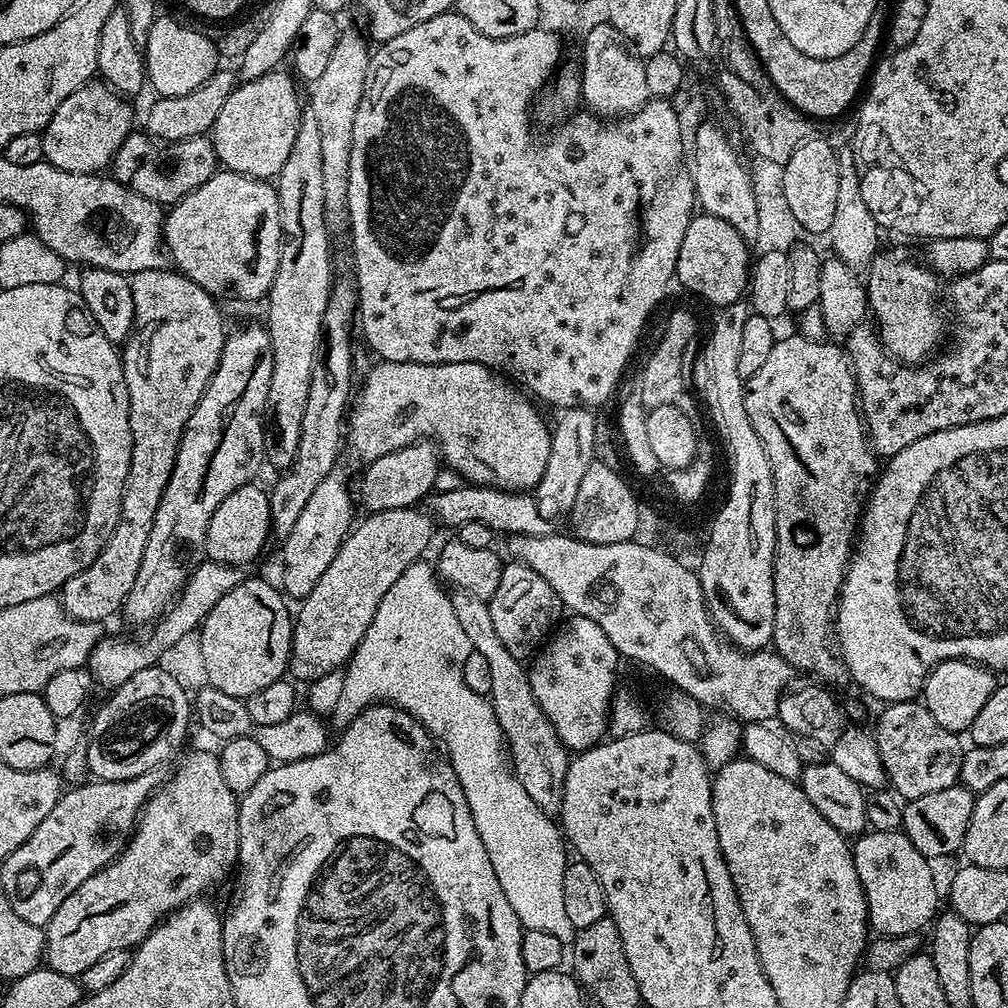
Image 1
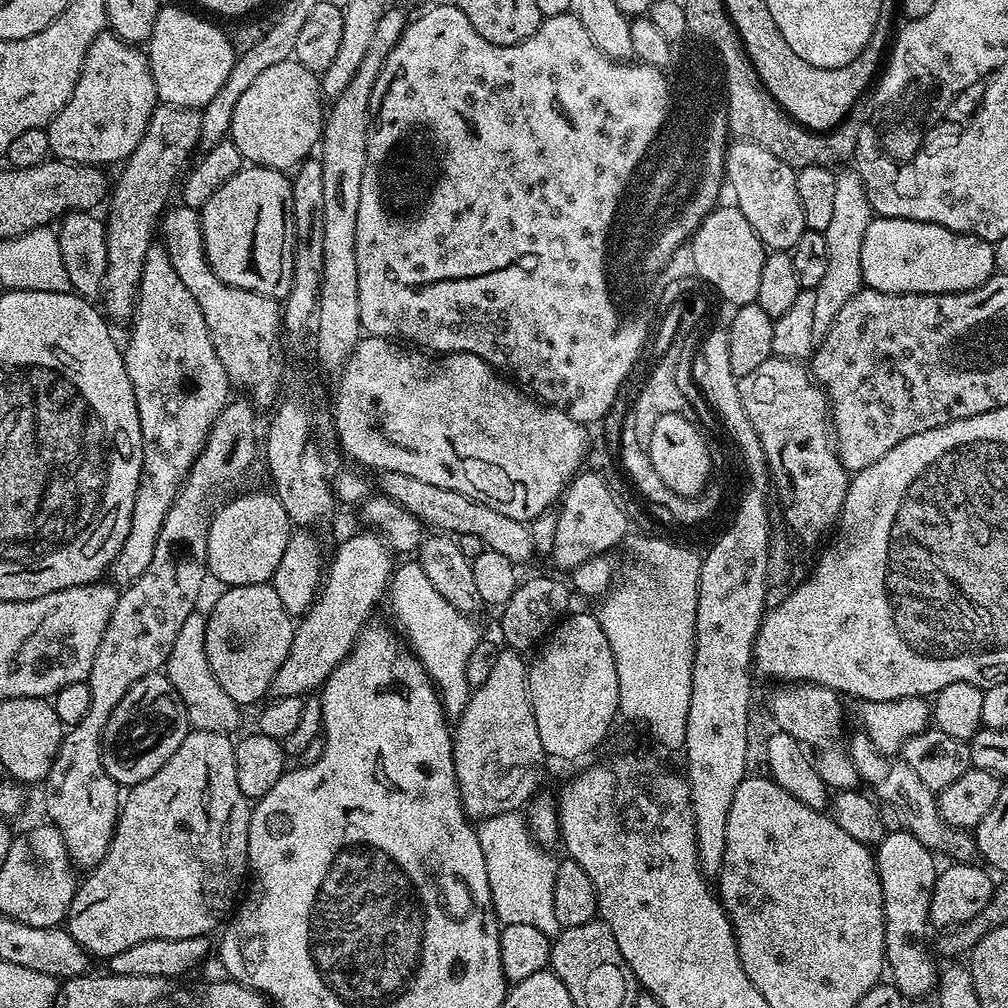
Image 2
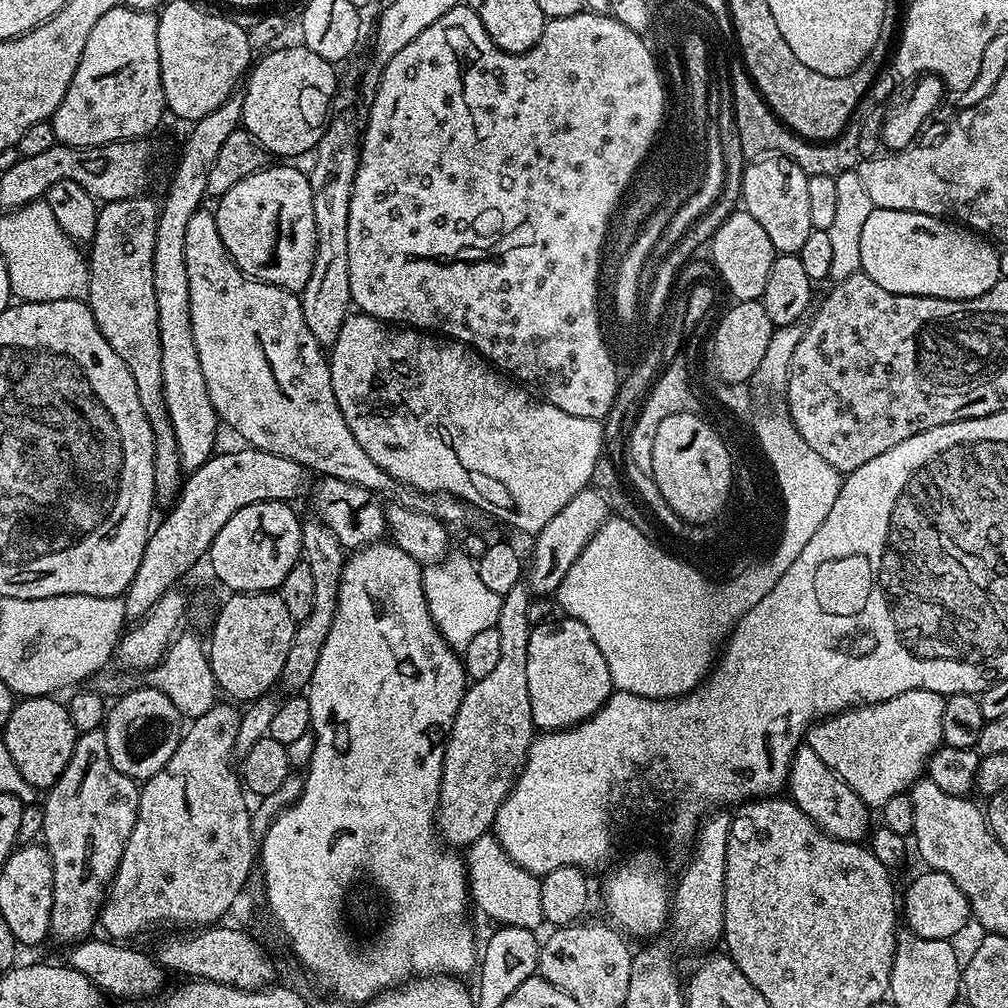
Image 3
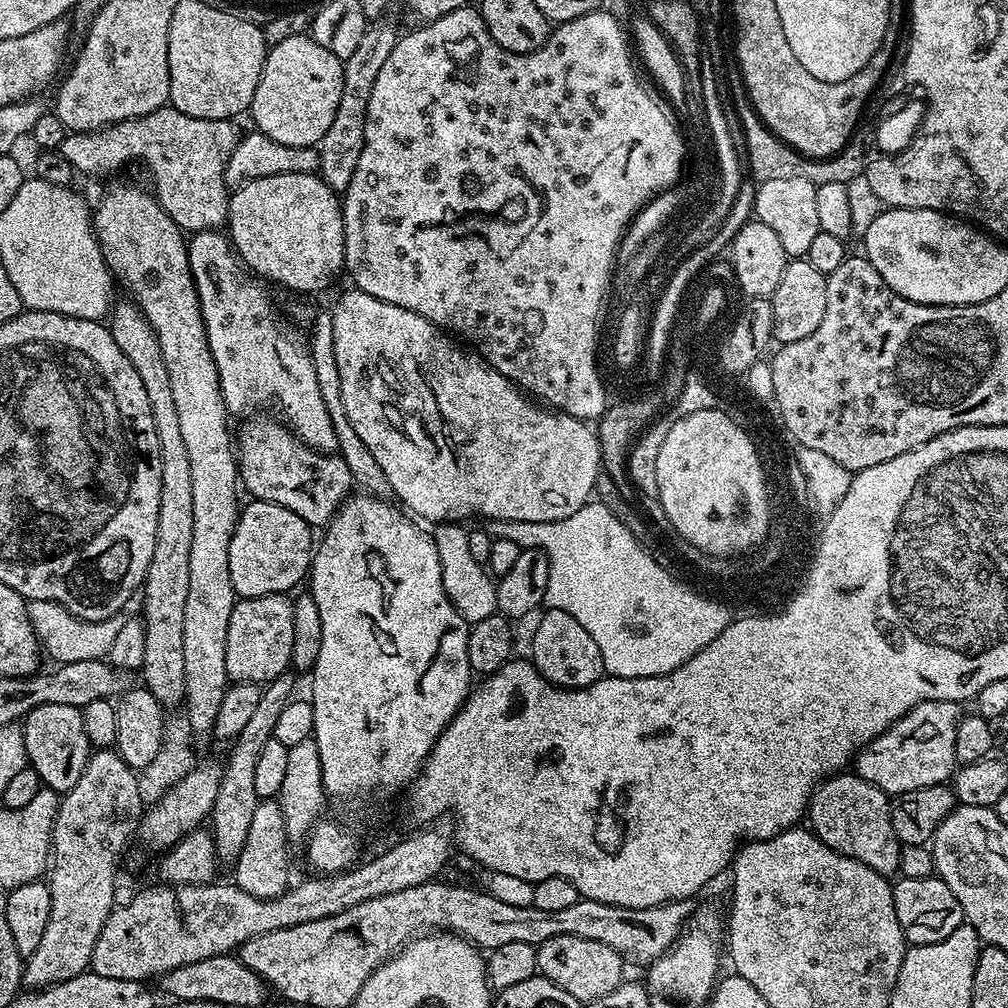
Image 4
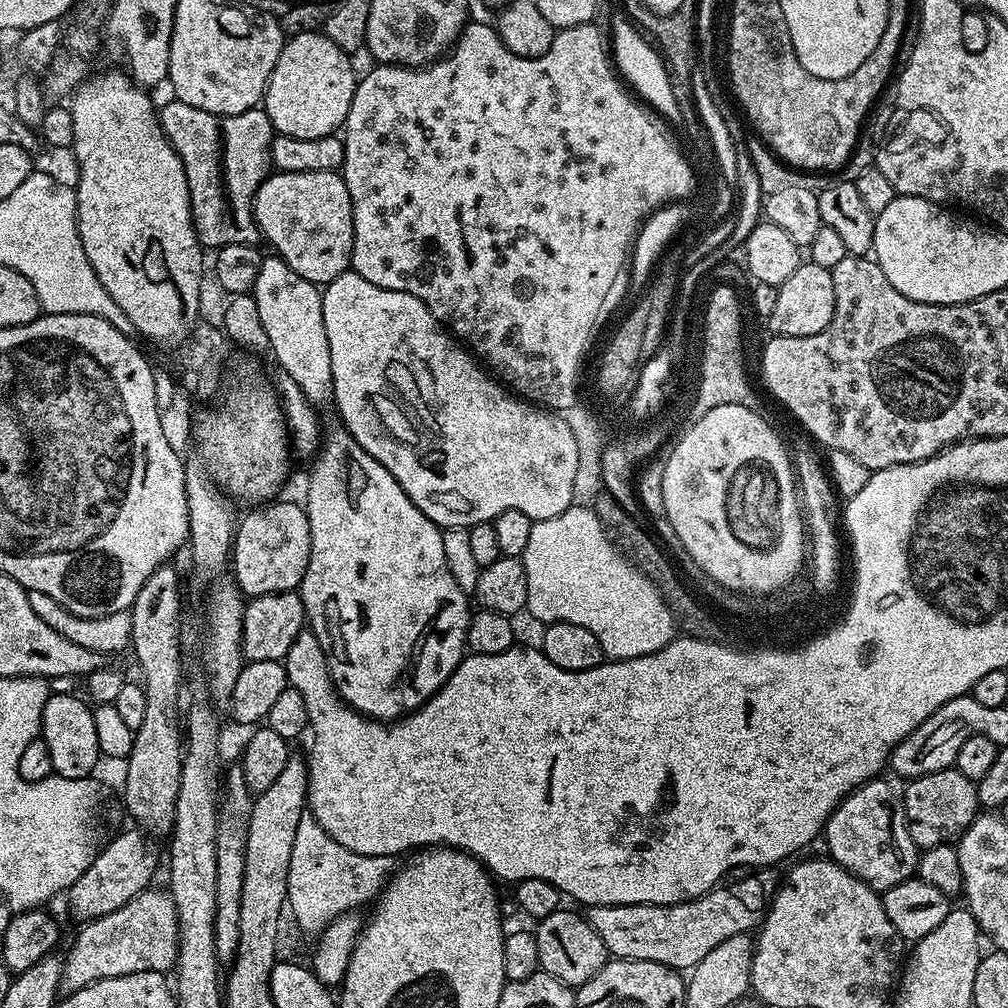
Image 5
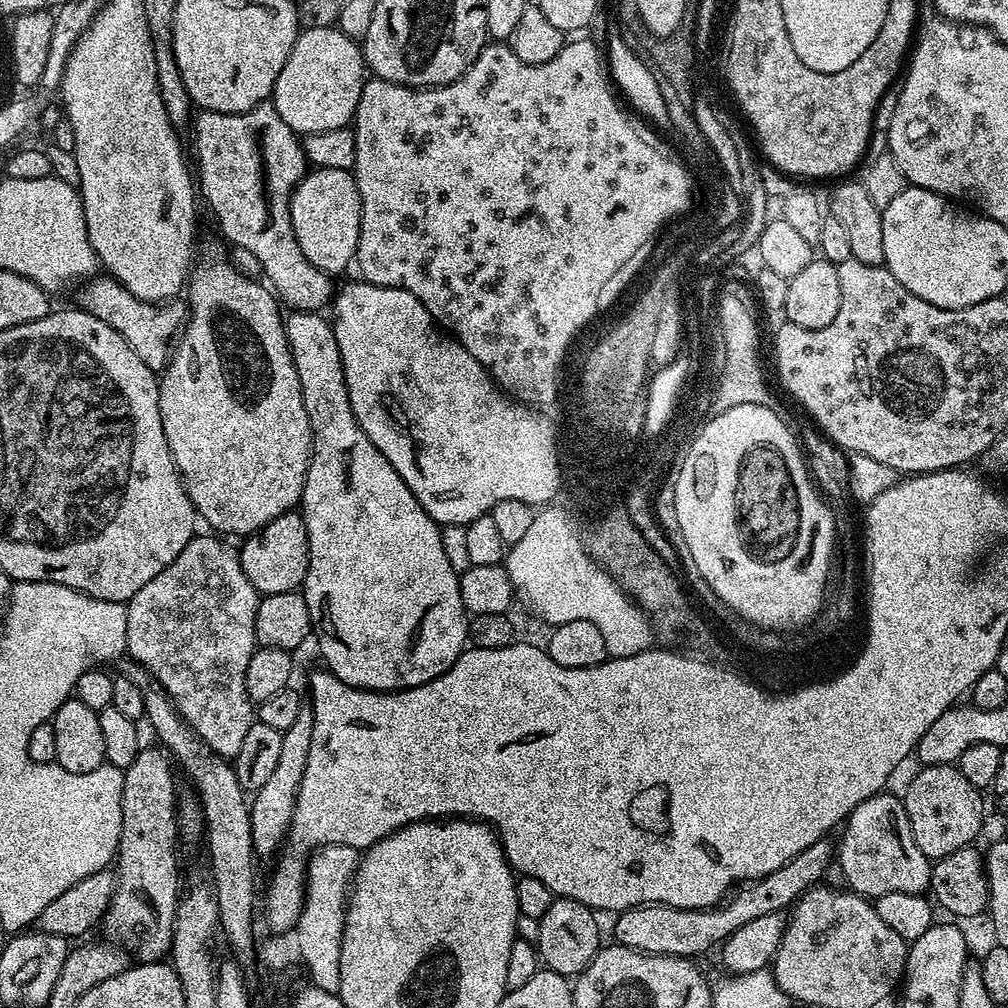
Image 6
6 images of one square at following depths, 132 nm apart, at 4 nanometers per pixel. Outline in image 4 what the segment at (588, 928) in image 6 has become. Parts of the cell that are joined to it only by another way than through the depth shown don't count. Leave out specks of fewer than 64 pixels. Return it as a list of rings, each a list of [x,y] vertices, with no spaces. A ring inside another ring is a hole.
[[[559,936],[539,944],[536,949],[536,967],[539,975],[566,990],[566,994],[575,1000],[591,1002],[610,994],[610,990],[622,983],[626,961],[614,950],[610,950],[610,946],[602,946],[602,942],[577,936]]]

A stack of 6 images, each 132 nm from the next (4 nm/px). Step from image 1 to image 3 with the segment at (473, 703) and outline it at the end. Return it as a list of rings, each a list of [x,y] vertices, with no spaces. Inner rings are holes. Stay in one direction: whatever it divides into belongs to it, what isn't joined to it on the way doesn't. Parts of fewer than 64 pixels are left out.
[[[463,550],[453,551],[439,564],[427,565],[423,573],[428,609],[445,642],[452,648],[463,650],[481,630],[495,628],[498,610],[502,610],[502,597],[482,583],[482,578],[478,578],[476,561]],[[495,835],[483,836],[467,845],[466,867],[471,903],[478,904],[486,915],[497,920],[497,925],[536,930],[539,929],[539,924],[545,923],[539,879],[533,872],[515,864],[506,854],[506,850],[502,850]]]

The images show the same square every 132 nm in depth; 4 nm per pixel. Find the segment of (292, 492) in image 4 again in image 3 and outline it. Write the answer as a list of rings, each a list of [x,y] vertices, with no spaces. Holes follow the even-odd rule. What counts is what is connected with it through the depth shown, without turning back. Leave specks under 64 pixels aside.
[[[325,476],[315,481],[310,492],[312,508],[320,521],[336,535],[338,542],[346,550],[359,550],[368,544],[378,544],[388,532],[388,519],[384,513],[386,504],[377,493],[350,482],[342,482],[333,476]]]

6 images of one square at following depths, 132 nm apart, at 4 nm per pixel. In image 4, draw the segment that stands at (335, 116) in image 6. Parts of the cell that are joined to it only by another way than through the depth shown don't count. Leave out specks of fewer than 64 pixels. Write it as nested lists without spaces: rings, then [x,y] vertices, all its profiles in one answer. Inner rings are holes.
[[[305,34],[294,38],[285,38],[282,42],[271,45],[268,57],[264,59],[264,69],[260,75],[258,86],[254,90],[250,117],[255,127],[274,142],[282,142],[285,146],[319,145],[320,140],[330,130],[330,122],[334,122],[334,110],[338,110],[338,98],[342,98],[342,74],[344,61],[338,59],[330,50],[318,46],[311,35]]]

